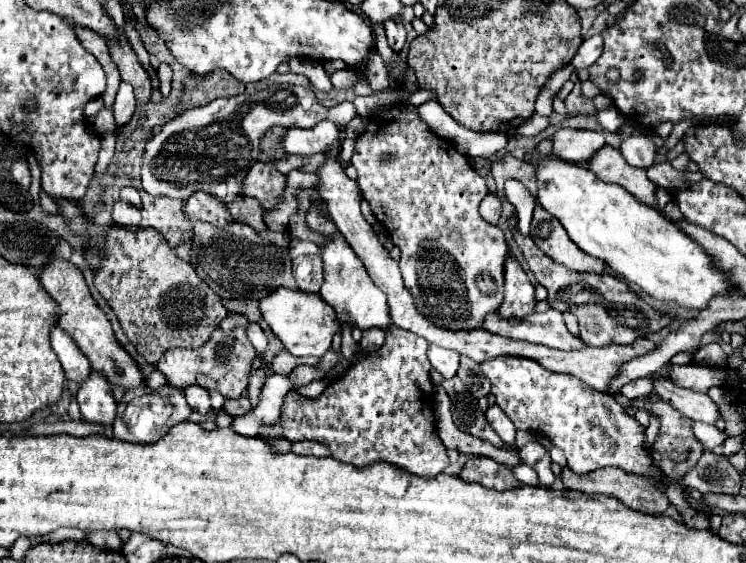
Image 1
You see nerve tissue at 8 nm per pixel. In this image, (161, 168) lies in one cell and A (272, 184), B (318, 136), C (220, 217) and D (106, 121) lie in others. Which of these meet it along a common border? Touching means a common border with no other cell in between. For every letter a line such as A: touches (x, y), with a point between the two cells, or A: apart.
A: touches (245, 176)
B: touches (309, 128)
C: touches (209, 194)
D: apart

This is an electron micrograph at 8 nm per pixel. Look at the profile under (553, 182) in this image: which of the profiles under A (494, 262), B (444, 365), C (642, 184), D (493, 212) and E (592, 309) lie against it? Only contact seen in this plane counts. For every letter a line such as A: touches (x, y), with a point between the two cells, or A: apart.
A: apart
B: apart
C: touches (624, 189)
D: apart
E: touches (617, 275)

